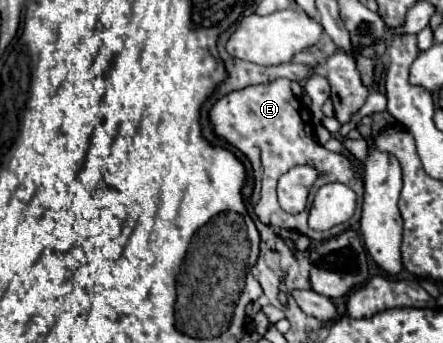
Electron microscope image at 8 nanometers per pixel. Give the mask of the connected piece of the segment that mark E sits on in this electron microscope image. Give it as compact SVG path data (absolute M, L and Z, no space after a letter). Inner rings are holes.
M275 79L275 81L263 83L263 85L249 85L247 89L239 89L235 93L229 93L229 95L221 97L211 107L209 121L211 121L213 133L217 137L221 137L223 141L227 141L229 145L237 147L251 161L253 171L257 171L255 175L261 179L261 197L259 197L259 203L255 207L255 213L257 213L261 223L271 225L275 229L293 229L293 231L299 231L301 235L307 235L309 239L331 239L331 237L343 233L345 229L349 229L353 223L359 221L361 203L363 203L363 179L357 173L357 169L355 169L355 165L349 157L345 157L343 153L331 153L313 139L311 113L291 93L291 81L289 79ZM247 131L249 131L249 135L247 135ZM301 163L313 163L323 173L319 177L319 181L315 181L311 197L325 183L343 183L343 185L347 185L349 189L355 191L357 211L345 223L345 227L333 227L329 231L319 233L319 231L309 229L309 225L307 225L309 209L303 211L303 213L291 215L291 213L285 213L279 207L277 195L275 195L277 181L283 173L287 173L291 167L301 165Z

